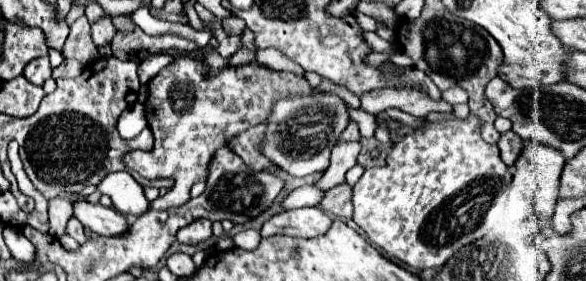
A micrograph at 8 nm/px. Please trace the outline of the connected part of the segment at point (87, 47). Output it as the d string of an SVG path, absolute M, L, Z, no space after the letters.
M80 17L70 25L70 35L64 43L64 57L78 59L84 65L98 57L98 49L92 43L90 23L86 21L86 17Z

